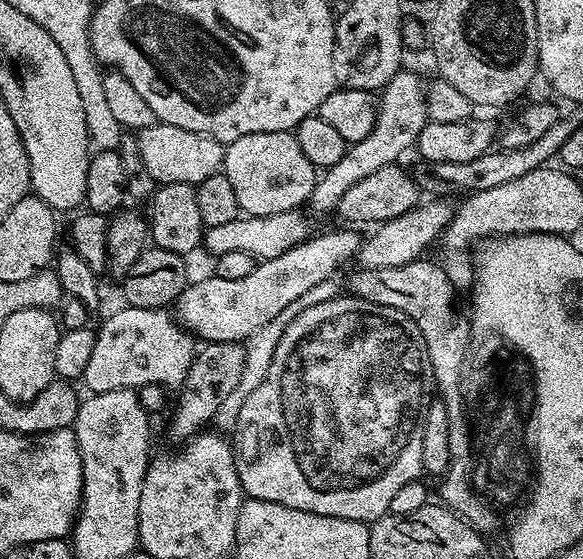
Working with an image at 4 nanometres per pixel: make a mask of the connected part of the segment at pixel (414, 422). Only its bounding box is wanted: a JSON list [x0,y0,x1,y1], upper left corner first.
[231,294,426,522]

